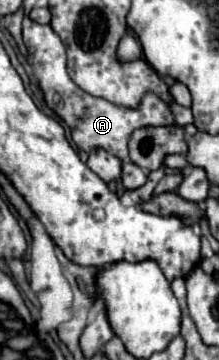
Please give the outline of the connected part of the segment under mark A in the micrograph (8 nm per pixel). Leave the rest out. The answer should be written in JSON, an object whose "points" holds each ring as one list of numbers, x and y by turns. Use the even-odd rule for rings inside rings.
{"points":[[29,17,23,19,23,41,27,45,27,61,39,81,39,87,45,95,47,105,59,115,61,121,71,131,73,143,83,151,93,149,105,149,111,155,117,155,119,159,127,157,127,143,135,129,143,127,161,127,161,125,173,125,173,115,163,99,159,99,153,93,147,93,137,109,121,107,115,103,109,103,107,99,93,97,85,91,81,91,69,77,67,65,65,65,65,47,57,33,49,25,33,23]]}

